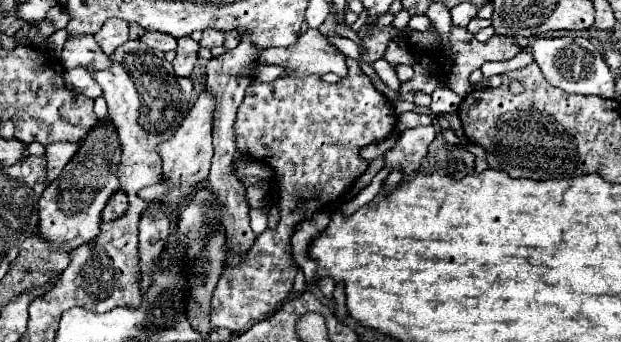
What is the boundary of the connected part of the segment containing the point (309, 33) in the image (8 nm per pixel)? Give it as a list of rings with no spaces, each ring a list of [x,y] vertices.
[[[308,28],[298,44],[292,48],[266,48],[258,62],[280,64],[288,74],[326,74],[334,72],[340,78],[348,76],[346,56],[334,44],[330,44],[328,36],[324,36],[318,28]]]

